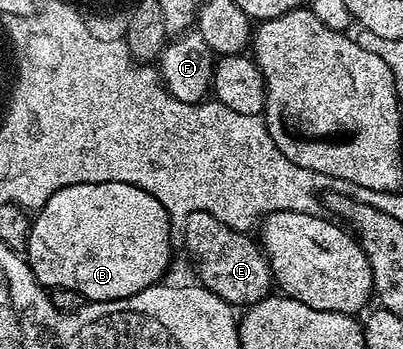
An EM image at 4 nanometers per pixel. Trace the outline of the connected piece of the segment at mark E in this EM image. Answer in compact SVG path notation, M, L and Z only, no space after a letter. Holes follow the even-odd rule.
M192 212L185 223L183 247L197 267L196 279L230 306L252 306L270 295L275 281L269 259L252 235L235 230L206 212ZM270 287L270 288L269 288Z

